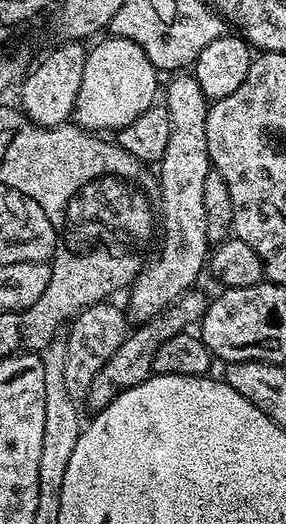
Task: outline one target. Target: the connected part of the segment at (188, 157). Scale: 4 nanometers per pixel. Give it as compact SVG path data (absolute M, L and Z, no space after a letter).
M184 71L176 77L168 85L168 90L163 90L162 101L168 108L169 113L169 131L168 131L168 142L164 148L164 154L162 159L158 163L158 180L160 182L160 195L158 198L158 217L162 222L162 233L164 229L164 242L160 245L160 254L156 258L149 260L145 264L144 268L140 270L140 274L137 275L136 280L132 282L130 288L127 290L126 296L128 296L128 305L126 304L126 316L129 322L132 323L143 323L154 319L158 314L163 313L165 309L169 309L182 294L187 293L189 289L193 288L197 284L196 281L200 277L200 272L203 274L206 269L206 262L208 259L208 254L210 252L210 242L208 236L206 235L206 195L202 195L202 183L206 183L206 175L210 168L210 162L208 159L208 148L206 147L206 115L208 114L209 100L205 97L202 87L198 87L195 76L191 72Z

